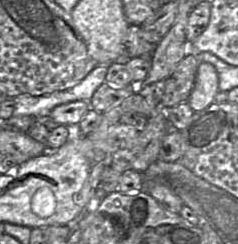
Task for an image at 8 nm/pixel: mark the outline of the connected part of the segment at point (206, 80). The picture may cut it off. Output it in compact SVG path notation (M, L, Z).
M200 62L195 85L188 102L194 111L205 109L214 102L219 91L219 79L216 68L208 62Z

